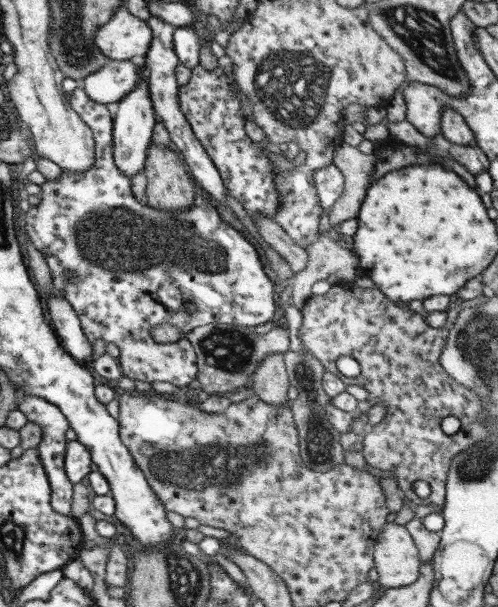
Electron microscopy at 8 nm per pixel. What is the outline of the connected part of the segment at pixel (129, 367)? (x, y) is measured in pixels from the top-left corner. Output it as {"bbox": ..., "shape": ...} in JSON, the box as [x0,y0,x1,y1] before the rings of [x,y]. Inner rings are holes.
{"bbox":[23,86,277,388],"shape":[[[81,86],[72,90],[66,97],[71,110],[74,110],[77,116],[91,129],[92,138],[94,140],[93,164],[87,170],[81,171],[80,173],[71,173],[68,170],[62,169],[57,178],[46,180],[40,184],[41,194],[39,196],[39,203],[37,205],[31,205],[25,213],[25,224],[23,226],[23,228],[25,228],[25,234],[27,234],[27,238],[32,242],[32,245],[42,254],[50,270],[52,286],[69,303],[69,306],[75,311],[75,314],[77,314],[80,320],[80,327],[82,328],[87,342],[92,345],[96,338],[101,338],[105,343],[111,342],[111,344],[117,346],[119,356],[116,360],[118,361],[117,364],[120,365],[123,377],[148,383],[169,382],[169,384],[174,384],[178,388],[193,385],[198,368],[196,354],[186,334],[196,326],[211,324],[213,322],[236,324],[237,326],[253,328],[259,326],[259,324],[265,324],[265,322],[271,320],[271,316],[273,316],[273,312],[275,312],[277,308],[271,297],[273,282],[265,275],[263,266],[261,266],[261,262],[259,261],[259,257],[257,257],[257,252],[253,245],[251,245],[239,231],[221,221],[219,215],[217,215],[217,211],[215,211],[215,208],[211,205],[211,202],[205,200],[203,196],[197,194],[197,196],[194,196],[193,203],[188,209],[181,209],[171,214],[151,208],[143,201],[137,202],[130,190],[130,178],[123,175],[115,166],[112,157],[112,118],[107,109],[105,109],[105,105],[97,104],[89,100]],[[66,272],[72,272],[72,274],[76,276],[76,283],[66,281],[66,276],[64,275]],[[185,302],[192,302],[196,311],[186,313],[183,306]],[[166,322],[176,326],[181,332],[184,332],[185,335],[181,335],[179,340],[175,342],[166,342],[165,344],[155,342],[151,338],[151,327],[157,326],[158,324],[165,324]]]}

